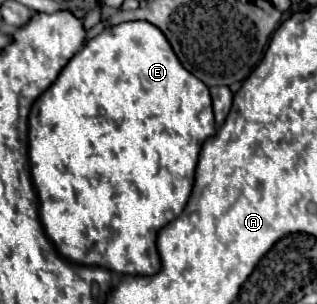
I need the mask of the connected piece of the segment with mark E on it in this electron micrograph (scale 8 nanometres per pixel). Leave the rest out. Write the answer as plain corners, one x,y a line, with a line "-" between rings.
126,21
126,23
118,23
114,27
104,29
100,35
90,39
66,63
66,67
56,77
56,81
34,101
32,111
30,111
30,165
32,165
34,185
40,197
40,219
42,219
46,235
56,245
60,255
64,255
66,259
74,263
102,265
106,269
112,269
116,273
126,273
126,275
158,273
160,257
156,251
156,235
164,225
168,225
172,219
176,219
182,213
192,193
194,171
198,165
202,143
206,141
206,137
212,137
214,133
216,133
216,127
214,127
212,99
210,99
208,87
182,67
168,39
156,25
148,21

